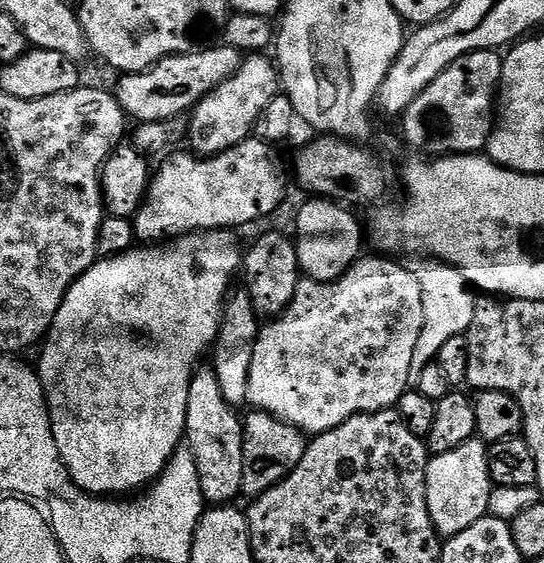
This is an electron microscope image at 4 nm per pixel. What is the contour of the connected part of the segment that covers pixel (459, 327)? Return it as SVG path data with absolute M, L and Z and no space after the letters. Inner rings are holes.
M413 257L408 260L407 266L411 273L415 273L415 277L419 277L423 293L423 333L419 333L419 345L415 345L415 357L411 357L409 374L410 380L415 381L419 373L423 373L423 369L427 369L427 365L436 360L439 349L443 349L445 342L468 332L471 317L475 317L478 296L471 290L469 282L459 269L441 263L438 259Z

